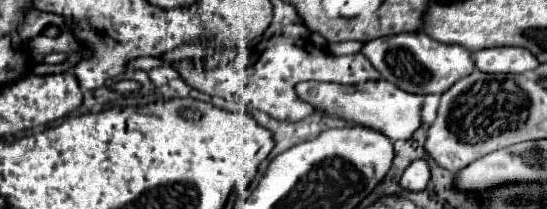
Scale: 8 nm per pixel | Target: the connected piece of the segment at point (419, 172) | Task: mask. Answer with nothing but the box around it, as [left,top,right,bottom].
[401,158,431,190]

